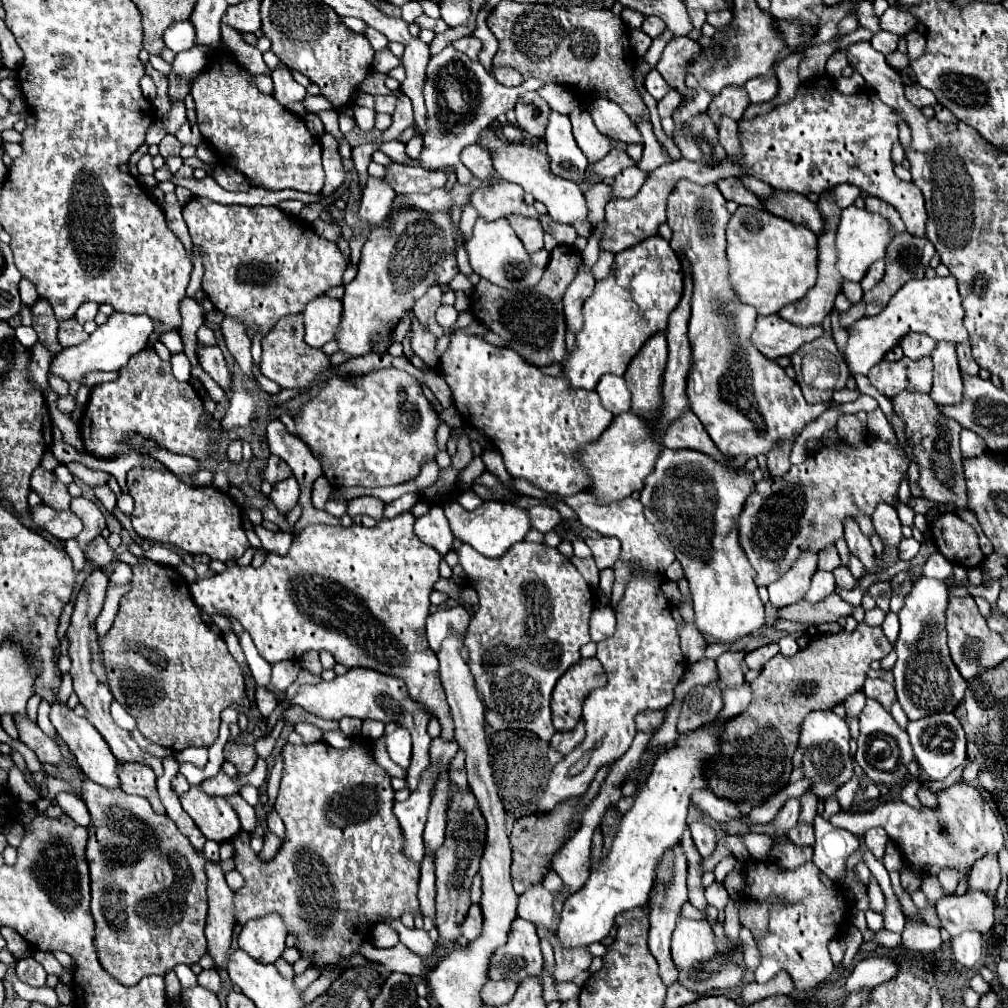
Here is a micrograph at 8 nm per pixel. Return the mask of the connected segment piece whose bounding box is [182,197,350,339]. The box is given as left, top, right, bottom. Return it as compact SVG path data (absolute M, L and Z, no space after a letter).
M192 197L190 203L182 207L182 215L190 229L194 245L200 249L200 257L204 263L202 289L218 311L240 321L246 327L250 339L254 339L254 327L258 327L258 335L260 339L264 339L280 317L298 315L304 309L306 301L326 293L330 287L342 285L342 275L350 263L350 259L338 249L336 243L318 237L310 227L302 229L298 217L282 213L278 207L220 205L206 197Z

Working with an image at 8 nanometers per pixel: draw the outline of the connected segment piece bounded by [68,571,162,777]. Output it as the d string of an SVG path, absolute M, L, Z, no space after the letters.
M94 571L84 581L82 589L78 591L76 597L76 605L74 605L74 615L72 615L72 625L68 629L68 637L70 637L70 657L72 657L72 669L70 675L74 679L74 691L80 699L80 703L86 707L86 719L98 729L98 733L104 737L104 741L110 745L112 753L116 755L116 759L120 763L142 763L152 767L152 771L156 773L156 777L162 777L162 759L154 757L146 751L142 751L136 741L132 739L130 731L118 727L110 715L110 703L114 701L108 685L106 685L106 673L104 667L100 663L100 655L98 655L98 635L94 631L94 621L102 609L104 597L106 597L106 587L108 587L108 577L102 571Z

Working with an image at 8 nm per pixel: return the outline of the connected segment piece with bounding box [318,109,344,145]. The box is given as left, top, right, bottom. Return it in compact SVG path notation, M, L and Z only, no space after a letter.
M335 109L321 111L318 113L321 121L323 122L324 129L326 132L334 135L339 145L343 144L344 136L339 128L339 114Z

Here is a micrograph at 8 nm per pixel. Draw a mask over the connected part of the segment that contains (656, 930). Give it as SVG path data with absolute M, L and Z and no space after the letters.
M678 845L672 847L672 853L674 853L674 875L672 875L672 881L670 885L664 887L664 891L652 891L650 893L650 901L648 901L648 913L650 913L650 935L648 935L648 947L650 947L650 953L656 957L658 965L660 965L660 975L662 975L662 981L666 981L666 985L672 985L676 979L678 979L678 969L670 957L670 937L672 937L672 931L676 927L676 921L680 917L680 907L688 901L688 887L686 887L686 877L688 877L688 861L686 861L686 855Z

